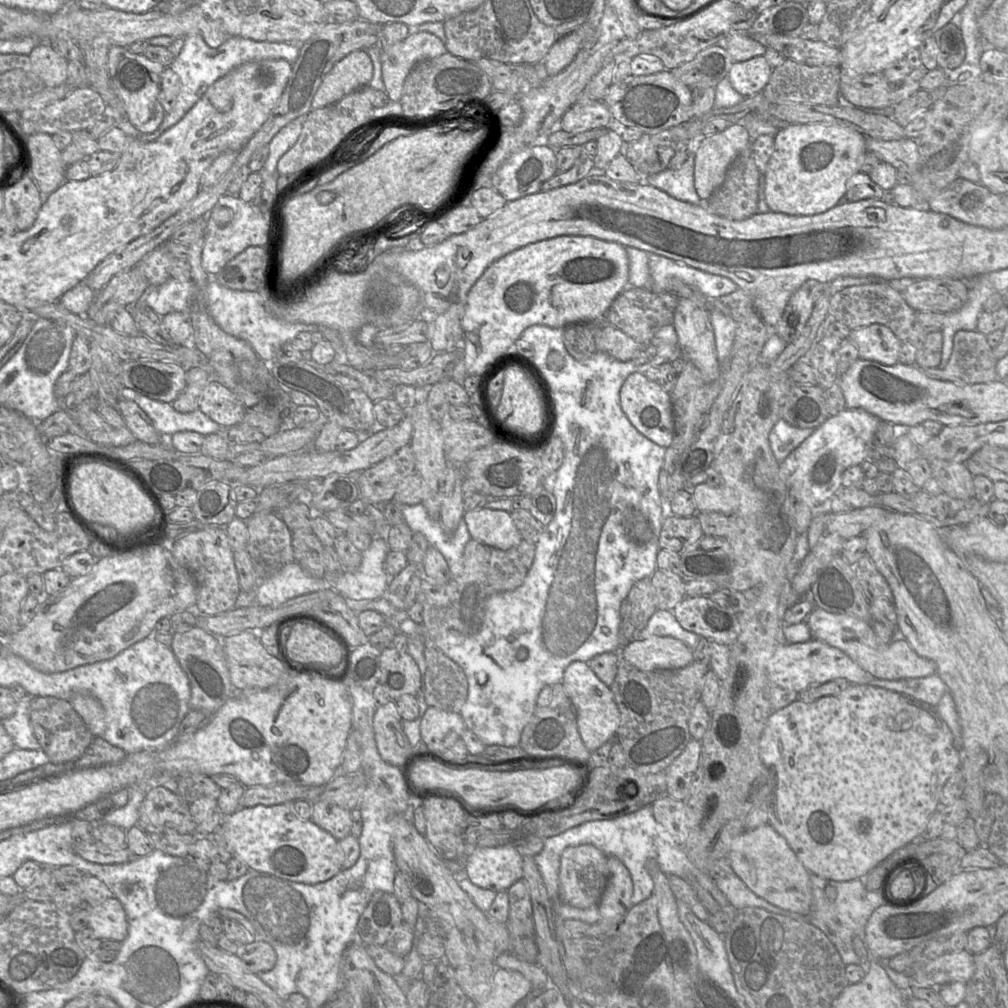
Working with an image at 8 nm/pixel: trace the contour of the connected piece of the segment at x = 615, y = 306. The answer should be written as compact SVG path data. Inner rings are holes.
M628 287L613 301L610 308L605 314L605 322L600 321L598 324L609 324L621 330L628 336L632 337L639 343L648 344L654 338L656 332L667 324L672 324L673 309L676 306L677 297L669 293L656 293L651 289Z

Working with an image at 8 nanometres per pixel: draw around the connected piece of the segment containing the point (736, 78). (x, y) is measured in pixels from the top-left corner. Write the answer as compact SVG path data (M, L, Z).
M765 56L734 62L727 75L733 88L743 97L754 96L764 89L772 73Z

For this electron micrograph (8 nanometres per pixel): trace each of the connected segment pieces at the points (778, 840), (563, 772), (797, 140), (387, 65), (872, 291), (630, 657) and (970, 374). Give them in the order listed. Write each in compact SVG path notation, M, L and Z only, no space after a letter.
M770 824L745 831L732 843L727 859L735 874L756 895L787 911L807 916L812 906L810 872Z
M421 758L414 763L411 777L414 783L425 793L436 791L453 792L463 797L479 810L497 810L505 807L536 810L550 800L573 789L579 781L579 772L569 766L558 766L543 771L495 772L480 769L457 770L448 768L435 759Z
M790 124L774 136L774 151L763 174L763 198L770 212L815 215L842 202L846 182L861 171L865 135L840 125Z
M418 31L388 48L380 48L382 80L392 102L399 102L405 79L415 64L447 53L437 36Z
M886 281L844 288L831 299L829 310L836 320L845 323L851 330L874 323L883 324L902 342L908 341L917 313L907 304L902 293Z
M669 636L633 639L619 651L620 657L642 671L675 670L690 664L693 651Z
M977 330L957 331L946 367L925 368L923 371L930 378L959 384L988 383L998 379L993 349L986 335Z

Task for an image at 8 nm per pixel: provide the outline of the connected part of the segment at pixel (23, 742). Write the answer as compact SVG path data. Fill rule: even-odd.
M25 696L18 701L14 714L1 720L5 730L11 736L16 748L42 750L30 724L30 702L33 696Z

